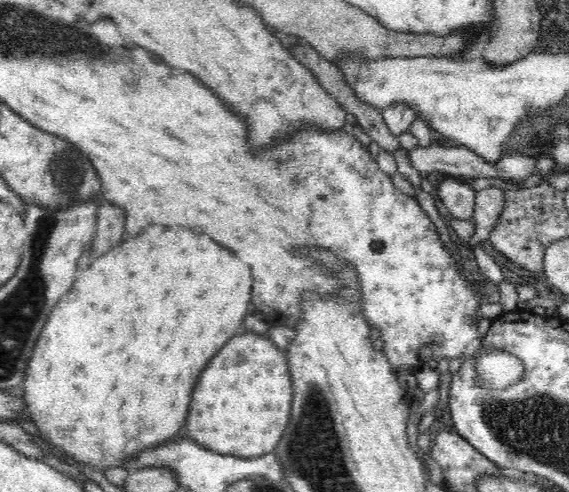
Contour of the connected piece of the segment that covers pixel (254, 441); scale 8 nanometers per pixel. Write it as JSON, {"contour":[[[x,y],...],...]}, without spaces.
{"contour":[[[242,330],[211,359],[191,397],[185,425],[189,439],[236,458],[271,453],[291,419],[293,385],[287,355],[267,335]]]}

